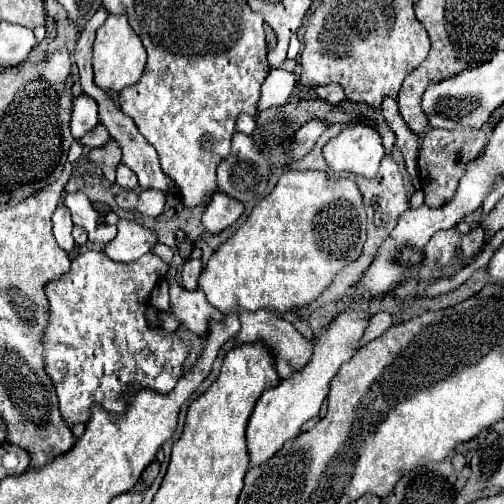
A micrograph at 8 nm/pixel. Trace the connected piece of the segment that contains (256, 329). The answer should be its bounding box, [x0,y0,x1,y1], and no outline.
[235,309,313,379]

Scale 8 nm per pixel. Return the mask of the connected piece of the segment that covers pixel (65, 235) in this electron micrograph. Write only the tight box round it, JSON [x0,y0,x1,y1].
[51,205,75,252]

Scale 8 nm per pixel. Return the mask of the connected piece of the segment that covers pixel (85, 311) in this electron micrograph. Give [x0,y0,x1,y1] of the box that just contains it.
[43,251,191,427]

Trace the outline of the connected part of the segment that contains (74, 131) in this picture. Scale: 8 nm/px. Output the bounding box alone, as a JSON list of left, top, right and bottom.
[71,95,99,141]

